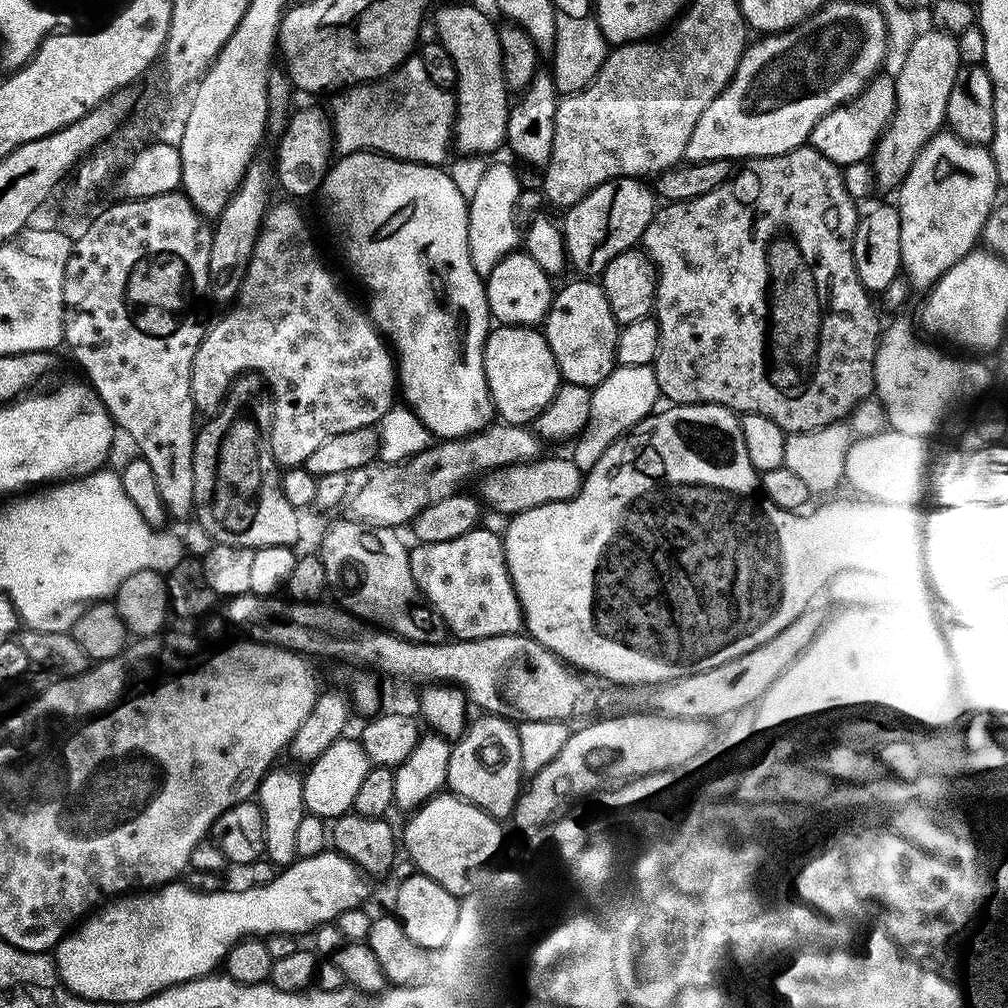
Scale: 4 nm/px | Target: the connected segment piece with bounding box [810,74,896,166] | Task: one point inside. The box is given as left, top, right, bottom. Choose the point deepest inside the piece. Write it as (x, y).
(847, 135)

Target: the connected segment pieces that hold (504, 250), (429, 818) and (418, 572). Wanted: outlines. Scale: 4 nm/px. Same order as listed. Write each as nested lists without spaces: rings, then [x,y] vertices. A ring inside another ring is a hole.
[[[506,162],[489,163],[485,167],[477,193],[469,201],[468,245],[471,262],[474,263],[474,268],[481,272],[492,271],[494,266],[508,256],[508,253],[520,242],[519,231],[514,231],[516,206],[520,198],[520,182],[516,176],[517,169],[514,166],[513,168]]]
[[[447,790],[431,796],[409,816],[412,817],[404,824],[402,848],[408,851],[416,867],[413,869],[419,875],[434,878],[438,886],[450,890],[450,894],[458,898],[466,897],[481,887],[480,871],[499,854],[504,844],[501,821]]]
[[[474,527],[450,542],[417,543],[409,551],[414,582],[456,640],[511,636],[522,628],[520,600],[512,587],[501,533],[484,527]]]

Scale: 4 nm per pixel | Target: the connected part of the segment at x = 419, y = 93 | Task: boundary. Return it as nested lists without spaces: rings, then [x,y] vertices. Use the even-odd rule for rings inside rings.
[[[409,55],[401,65],[398,72],[399,88],[395,96],[386,87],[374,84],[353,85],[343,93],[345,96],[336,108],[336,116],[334,112],[332,118],[339,153],[347,154],[370,147],[381,154],[416,154],[412,152],[442,148],[447,142],[449,144],[455,123],[455,95],[430,80],[426,72],[425,59],[416,55]]]

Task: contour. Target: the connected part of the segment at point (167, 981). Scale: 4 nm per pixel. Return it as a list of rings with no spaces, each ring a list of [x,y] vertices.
[[[325,850],[318,853],[317,856],[299,857],[293,860],[288,867],[276,873],[278,873],[277,876],[273,880],[266,881],[261,888],[244,888],[241,892],[201,890],[189,887],[184,882],[173,882],[171,884],[157,886],[151,890],[140,890],[135,894],[124,894],[119,898],[109,899],[103,906],[97,907],[87,918],[79,921],[78,927],[69,932],[56,945],[54,949],[56,974],[68,991],[73,992],[75,996],[81,996],[83,1000],[99,1000],[101,1005],[104,1006],[108,1006],[108,1004],[128,1004],[128,1006],[134,1006],[140,1000],[149,1000],[150,997],[156,996],[160,992],[165,992],[167,988],[172,988],[176,984],[185,984],[188,980],[196,980],[199,976],[207,976],[215,973],[223,965],[224,958],[227,956],[229,950],[240,940],[269,938],[268,936],[296,936],[299,932],[308,932],[308,934],[315,933],[316,929],[321,928],[323,924],[336,922],[343,912],[359,909],[362,905],[360,903],[368,896],[369,877],[340,852],[335,850]]]

